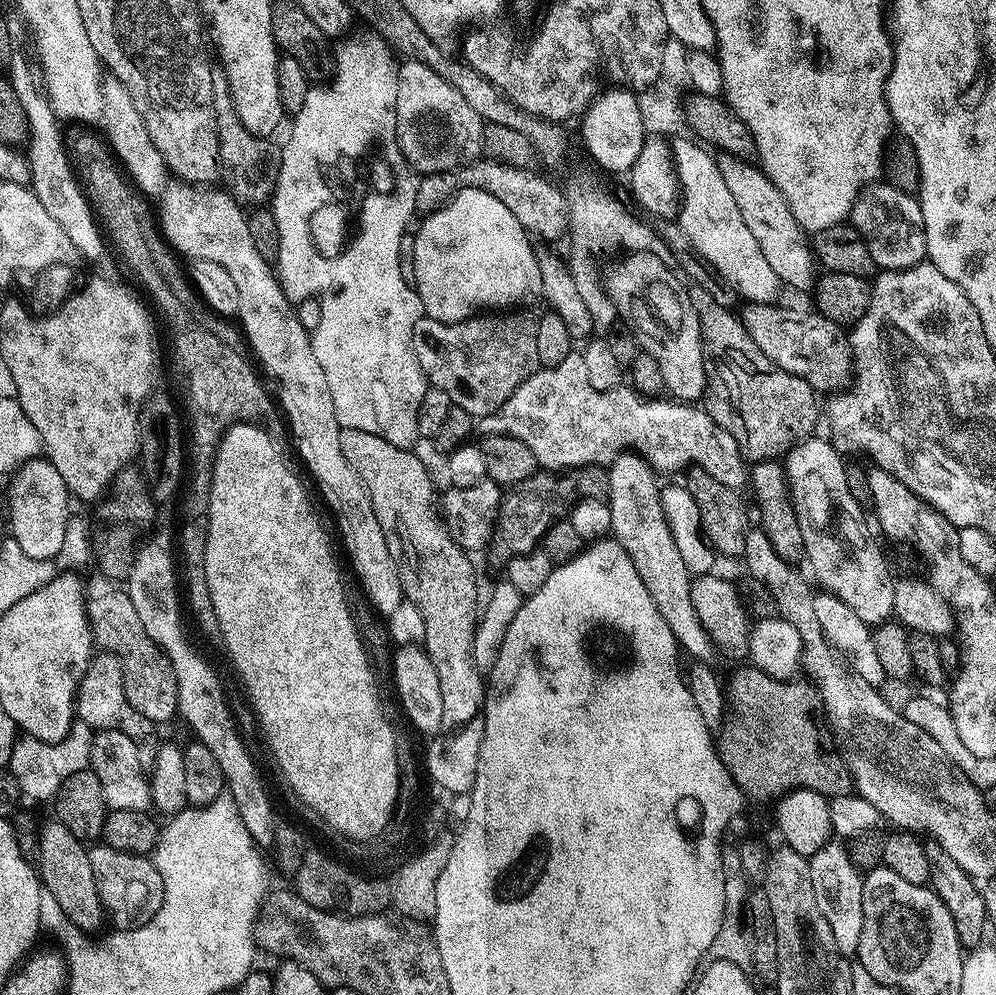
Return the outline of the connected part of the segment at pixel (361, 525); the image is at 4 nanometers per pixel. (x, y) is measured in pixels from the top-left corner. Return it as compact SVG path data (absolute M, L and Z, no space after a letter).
M184 190L177 200L170 200L164 206L164 226L162 222L162 236L165 241L179 255L188 256L192 260L205 260L206 262L218 262L218 266L226 266L226 271L230 274L230 278L234 278L234 286L238 286L238 306L240 307L238 313L238 324L242 329L243 335L246 337L247 347L250 349L251 355L257 360L260 359L259 367L264 367L263 375L265 377L273 376L276 379L276 384L280 387L280 404L284 407L284 416L288 419L288 428L292 431L292 436L296 439L296 448L300 451L300 456L304 459L304 464L308 467L310 475L316 479L316 484L320 487L320 492L324 495L324 500L328 503L328 508L332 511L332 516L336 519L336 528L340 531L340 540L344 543L344 552L348 555L348 560L351 571L355 573L357 579L360 581L360 587L363 591L364 596L367 597L368 603L372 606L377 613L390 614L398 605L405 603L406 597L402 590L402 582L400 581L400 575L398 574L398 566L394 562L394 558L390 554L390 546L386 546L386 534L382 534L382 526L378 523L378 514L374 514L374 506L370 502L370 494L366 490L364 483L360 481L360 476L354 469L352 464L346 462L346 458L342 454L342 442L340 441L340 423L338 418L334 414L334 398L330 398L330 386L326 383L326 374L322 374L322 366L318 366L318 358L314 358L314 350L312 349L312 338L309 329L302 326L300 321L300 313L294 307L293 301L288 299L288 296L284 293L284 285L280 283L277 273L274 271L273 265L266 259L262 258L262 254L258 254L258 249L254 246L254 241L250 239L250 226L248 225L248 217L245 209L241 205L237 204L231 196L228 195L227 191L219 190L220 192L212 196L202 196L200 194L192 194L190 190Z

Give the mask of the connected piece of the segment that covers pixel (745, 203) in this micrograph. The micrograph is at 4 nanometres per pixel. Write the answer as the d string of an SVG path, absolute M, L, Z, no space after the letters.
M717 155L716 165L730 190L730 195L734 198L734 206L738 206L742 214L742 222L746 222L750 234L754 234L762 255L766 257L766 262L770 262L770 270L778 274L781 285L808 288L812 284L813 287L818 276L818 264L813 257L809 237L798 218L794 218L778 186L774 186L774 182L770 182L763 171L755 167L752 169L751 163L740 160L737 156Z

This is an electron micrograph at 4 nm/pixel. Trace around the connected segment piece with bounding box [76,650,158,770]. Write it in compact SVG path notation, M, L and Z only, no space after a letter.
M97 651L88 664L88 670L80 683L80 689L76 691L76 714L82 721L91 726L93 730L105 732L106 730L118 730L126 734L138 746L138 762L148 770L154 762L154 754L158 747L156 740L157 725L152 723L146 714L138 714L134 706L126 698L126 686L124 685L124 662L112 652Z

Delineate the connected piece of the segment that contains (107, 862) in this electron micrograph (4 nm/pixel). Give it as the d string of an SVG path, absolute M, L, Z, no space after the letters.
M103 842L97 843L88 857L90 867L94 869L94 882L98 882L102 906L115 931L129 932L138 926L146 926L146 922L158 914L164 904L164 883L162 874L158 874L155 863L149 857L126 854Z

